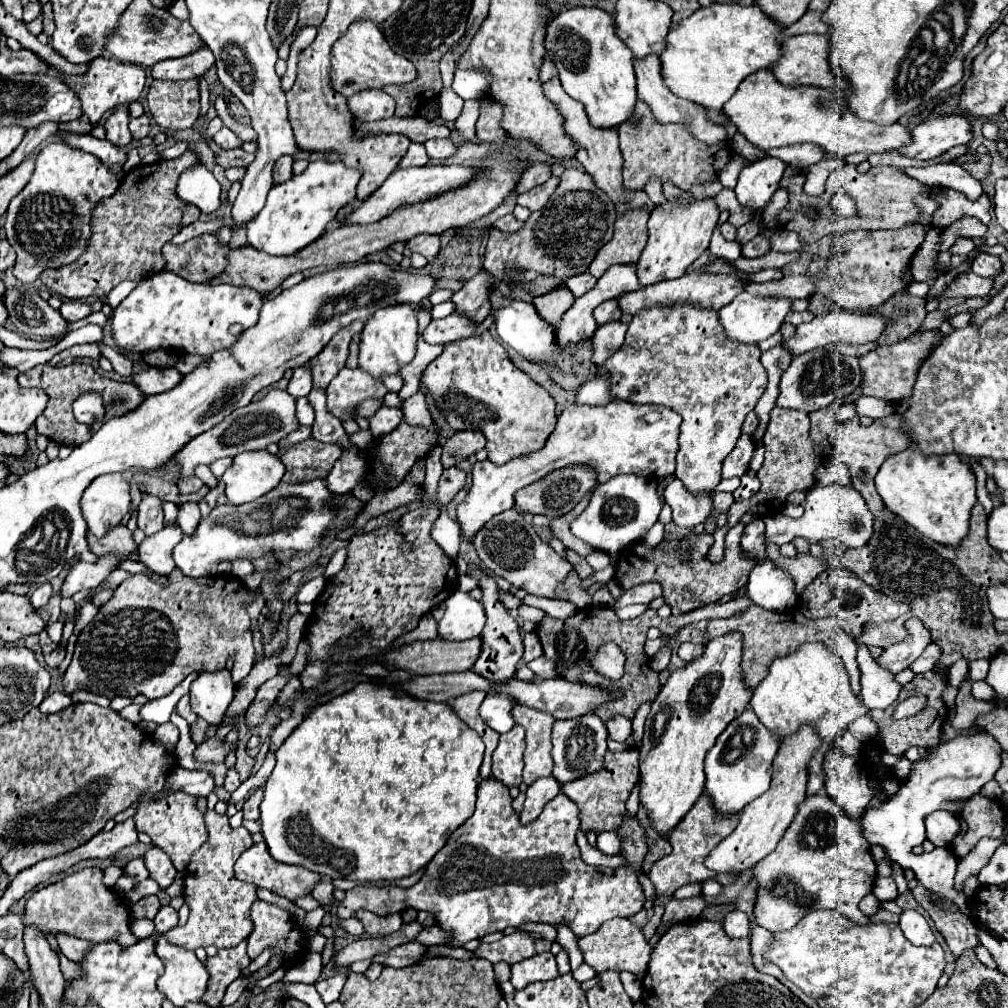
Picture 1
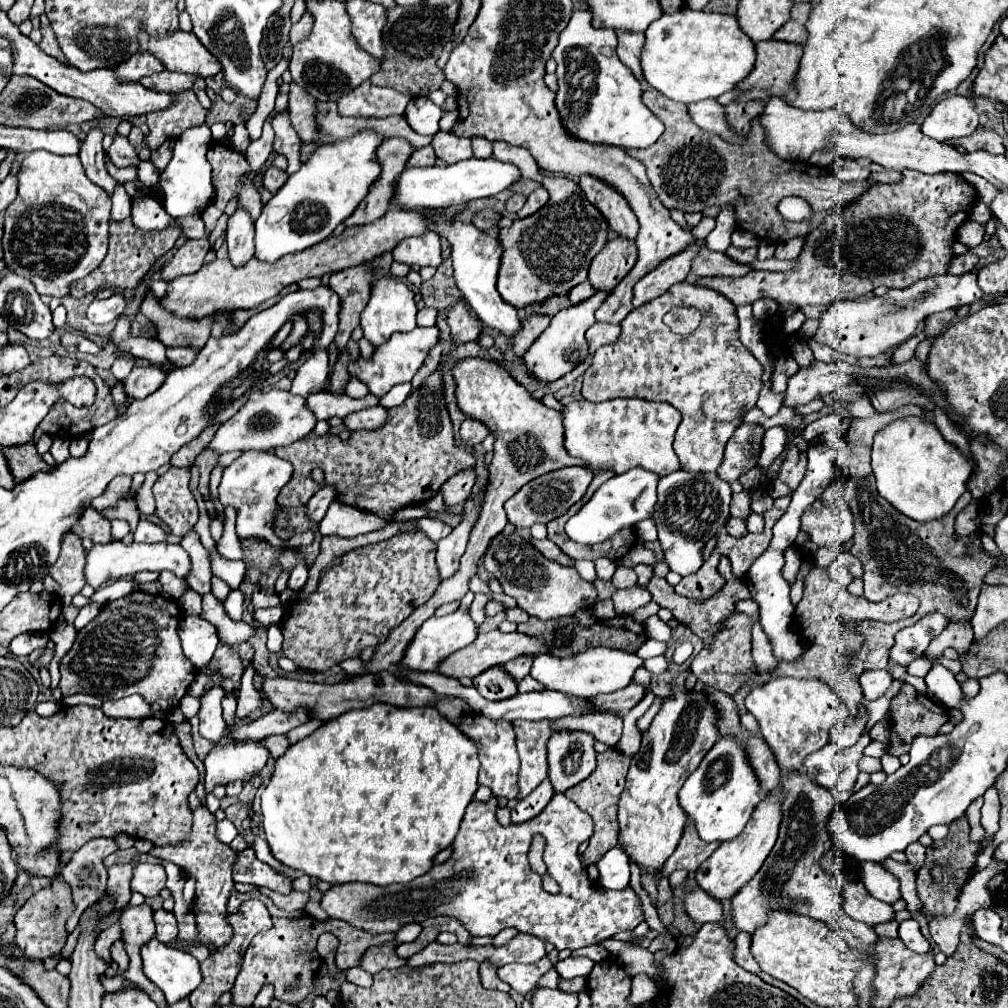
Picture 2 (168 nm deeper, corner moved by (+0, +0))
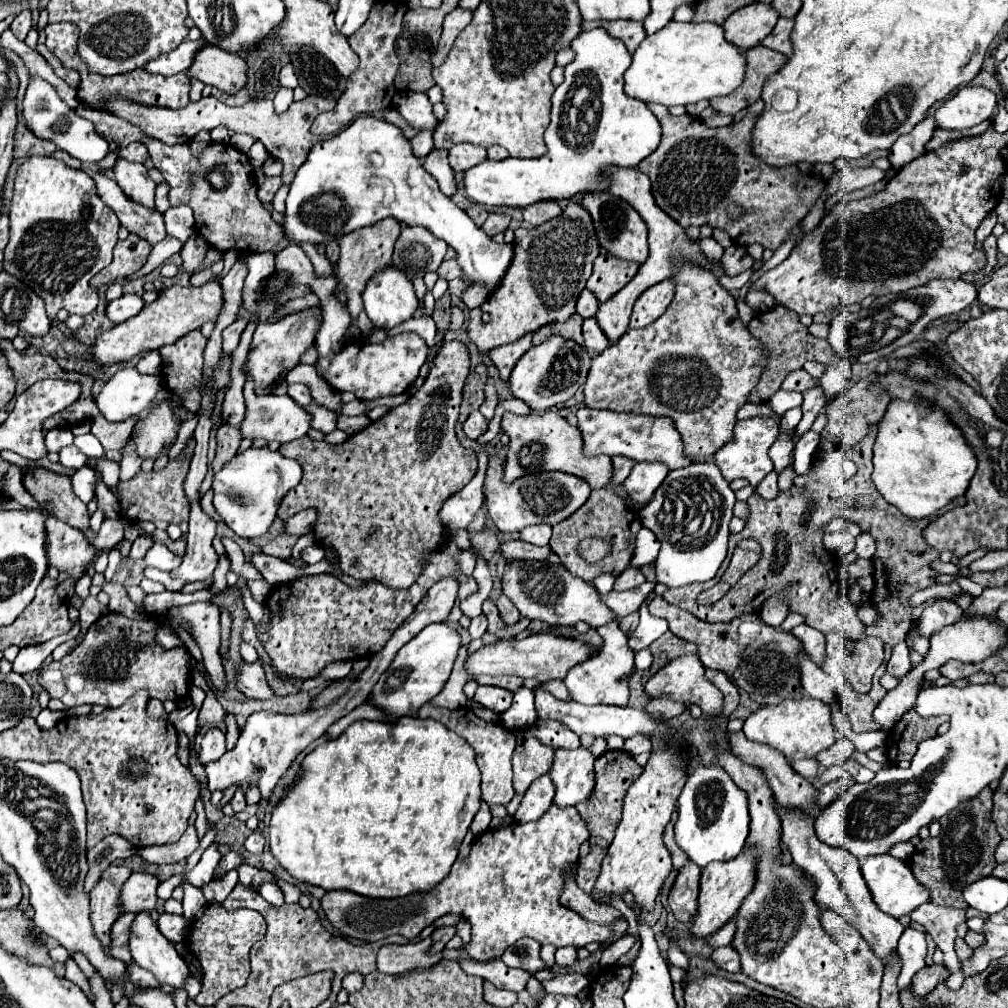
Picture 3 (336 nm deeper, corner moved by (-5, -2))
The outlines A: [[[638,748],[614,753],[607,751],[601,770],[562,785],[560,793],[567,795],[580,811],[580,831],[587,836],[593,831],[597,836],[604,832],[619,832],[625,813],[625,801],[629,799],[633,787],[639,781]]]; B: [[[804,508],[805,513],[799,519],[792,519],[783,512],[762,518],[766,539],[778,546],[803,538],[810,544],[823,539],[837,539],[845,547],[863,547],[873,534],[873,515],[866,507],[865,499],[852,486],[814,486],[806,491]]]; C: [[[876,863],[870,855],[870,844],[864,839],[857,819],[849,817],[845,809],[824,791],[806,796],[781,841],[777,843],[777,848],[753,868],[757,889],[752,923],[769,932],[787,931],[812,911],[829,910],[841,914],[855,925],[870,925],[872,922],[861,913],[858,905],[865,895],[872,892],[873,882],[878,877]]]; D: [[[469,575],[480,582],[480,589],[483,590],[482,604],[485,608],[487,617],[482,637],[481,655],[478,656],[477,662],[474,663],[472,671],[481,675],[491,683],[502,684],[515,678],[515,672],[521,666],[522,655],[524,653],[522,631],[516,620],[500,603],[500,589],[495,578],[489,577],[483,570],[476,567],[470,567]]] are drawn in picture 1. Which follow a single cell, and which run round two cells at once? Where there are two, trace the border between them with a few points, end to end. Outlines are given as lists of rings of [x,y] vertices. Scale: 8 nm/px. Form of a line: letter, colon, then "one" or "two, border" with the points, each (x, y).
A: one
B: one
C: one
D: one

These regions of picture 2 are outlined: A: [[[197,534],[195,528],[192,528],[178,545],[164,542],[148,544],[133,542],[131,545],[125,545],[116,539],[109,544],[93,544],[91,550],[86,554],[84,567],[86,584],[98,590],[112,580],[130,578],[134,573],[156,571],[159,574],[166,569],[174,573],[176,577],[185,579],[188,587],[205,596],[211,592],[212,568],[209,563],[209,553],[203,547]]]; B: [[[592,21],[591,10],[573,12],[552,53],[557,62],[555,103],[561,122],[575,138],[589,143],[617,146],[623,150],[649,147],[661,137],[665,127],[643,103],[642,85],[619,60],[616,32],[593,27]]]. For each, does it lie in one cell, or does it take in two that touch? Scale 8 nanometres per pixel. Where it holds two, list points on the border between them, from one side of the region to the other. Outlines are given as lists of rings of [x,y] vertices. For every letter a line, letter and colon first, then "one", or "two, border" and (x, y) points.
A: two, border (179, 544), (188, 552), (191, 563), (188, 575), (184, 578)
B: one

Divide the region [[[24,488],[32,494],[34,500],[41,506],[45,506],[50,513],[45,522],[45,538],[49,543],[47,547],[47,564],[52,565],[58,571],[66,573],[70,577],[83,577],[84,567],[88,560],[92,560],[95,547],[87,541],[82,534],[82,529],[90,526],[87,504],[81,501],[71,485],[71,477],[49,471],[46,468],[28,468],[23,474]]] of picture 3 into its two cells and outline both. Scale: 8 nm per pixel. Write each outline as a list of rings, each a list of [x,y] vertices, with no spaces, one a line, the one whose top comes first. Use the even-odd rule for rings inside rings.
[[[28,468],[23,474],[24,488],[32,494],[34,500],[41,506],[45,506],[50,516],[59,521],[65,521],[66,524],[72,525],[80,530],[87,529],[90,526],[90,516],[88,516],[87,504],[81,501],[71,485],[71,477],[61,475],[57,472],[49,471],[46,468],[32,469]]]
[[[48,516],[45,528],[45,538],[49,543],[47,564],[70,577],[83,577],[84,567],[97,549],[86,540],[80,529],[65,521]]]

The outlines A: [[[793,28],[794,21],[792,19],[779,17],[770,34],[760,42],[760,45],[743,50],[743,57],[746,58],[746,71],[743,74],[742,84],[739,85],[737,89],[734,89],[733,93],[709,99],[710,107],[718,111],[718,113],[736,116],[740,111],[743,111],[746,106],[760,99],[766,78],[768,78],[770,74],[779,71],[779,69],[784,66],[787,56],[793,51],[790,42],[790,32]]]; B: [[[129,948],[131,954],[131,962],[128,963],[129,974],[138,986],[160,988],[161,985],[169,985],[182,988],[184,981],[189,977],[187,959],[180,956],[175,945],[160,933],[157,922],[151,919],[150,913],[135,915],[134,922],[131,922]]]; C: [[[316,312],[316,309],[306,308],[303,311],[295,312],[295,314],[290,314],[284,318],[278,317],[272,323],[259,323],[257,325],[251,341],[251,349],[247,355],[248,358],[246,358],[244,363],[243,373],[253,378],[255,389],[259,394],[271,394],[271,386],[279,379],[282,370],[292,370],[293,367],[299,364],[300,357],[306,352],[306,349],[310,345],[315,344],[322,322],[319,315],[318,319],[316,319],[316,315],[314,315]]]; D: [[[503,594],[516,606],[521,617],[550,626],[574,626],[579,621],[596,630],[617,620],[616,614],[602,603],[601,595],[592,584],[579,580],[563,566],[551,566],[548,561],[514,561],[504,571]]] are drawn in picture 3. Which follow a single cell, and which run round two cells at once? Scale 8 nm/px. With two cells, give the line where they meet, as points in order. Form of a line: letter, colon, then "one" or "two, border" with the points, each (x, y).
A: two, border (760, 46), (771, 48), (786, 56)
B: two, border (131, 962), (133, 961), (150, 971), (161, 984)
C: one
D: one

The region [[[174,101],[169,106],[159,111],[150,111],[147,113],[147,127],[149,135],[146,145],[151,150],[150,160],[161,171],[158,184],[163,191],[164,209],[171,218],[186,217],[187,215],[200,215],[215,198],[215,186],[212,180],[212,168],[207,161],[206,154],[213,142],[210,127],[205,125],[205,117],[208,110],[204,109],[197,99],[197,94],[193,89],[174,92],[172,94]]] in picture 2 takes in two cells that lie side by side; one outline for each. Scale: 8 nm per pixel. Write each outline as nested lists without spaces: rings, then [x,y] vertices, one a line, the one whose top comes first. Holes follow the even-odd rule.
[[[193,89],[174,92],[172,94],[174,101],[169,106],[160,109],[159,111],[150,111],[147,113],[147,127],[149,127],[149,135],[147,137],[146,145],[151,150],[150,160],[162,172],[165,170],[166,164],[169,163],[170,156],[172,156],[172,146],[174,141],[179,138],[183,131],[205,124],[205,117],[207,117],[208,110],[204,109],[197,99],[197,94]]]
[[[203,124],[190,127],[174,141],[172,156],[165,170],[159,176],[158,184],[163,191],[164,209],[171,218],[200,215],[215,198],[215,186],[212,180],[212,168],[206,154],[213,142],[210,127]]]

